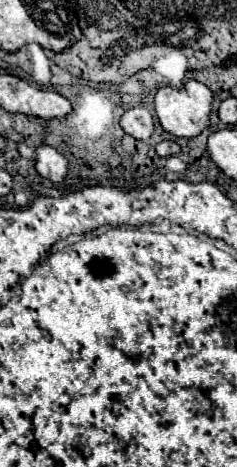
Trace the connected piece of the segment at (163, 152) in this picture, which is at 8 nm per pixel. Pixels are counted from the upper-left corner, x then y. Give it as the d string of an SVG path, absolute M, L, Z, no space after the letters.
M162 141L162 143L156 145L156 153L160 157L170 157L170 155L180 153L180 145L176 141Z

